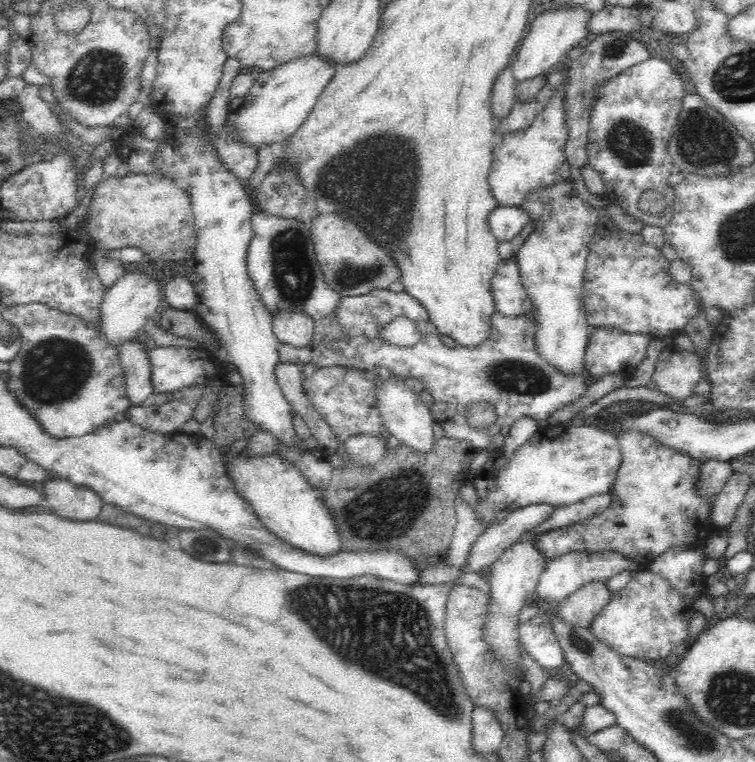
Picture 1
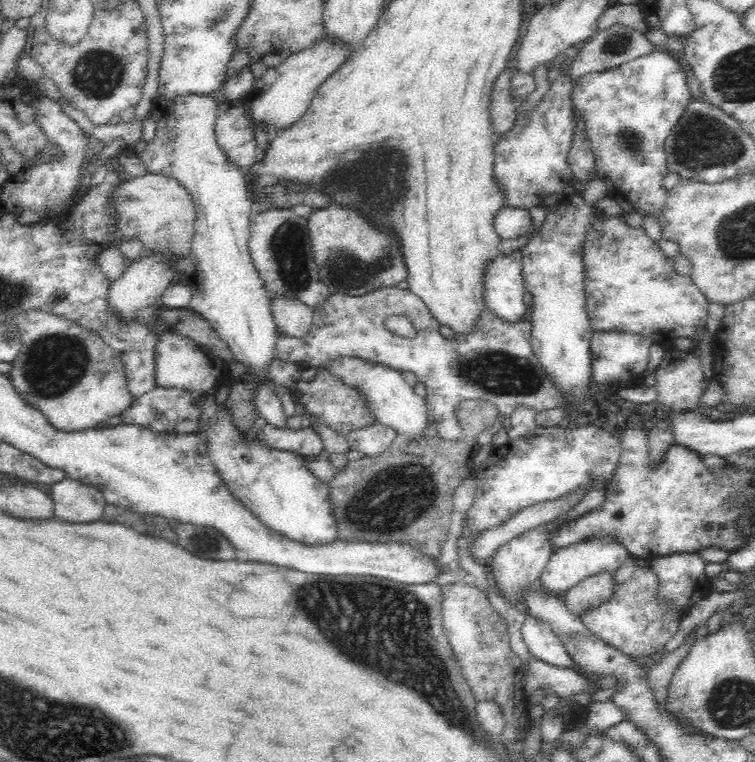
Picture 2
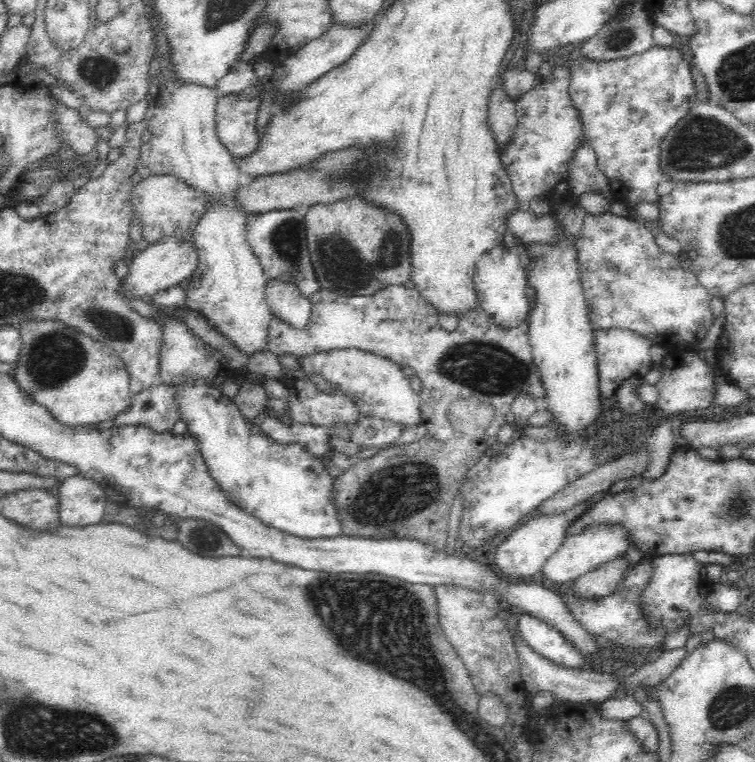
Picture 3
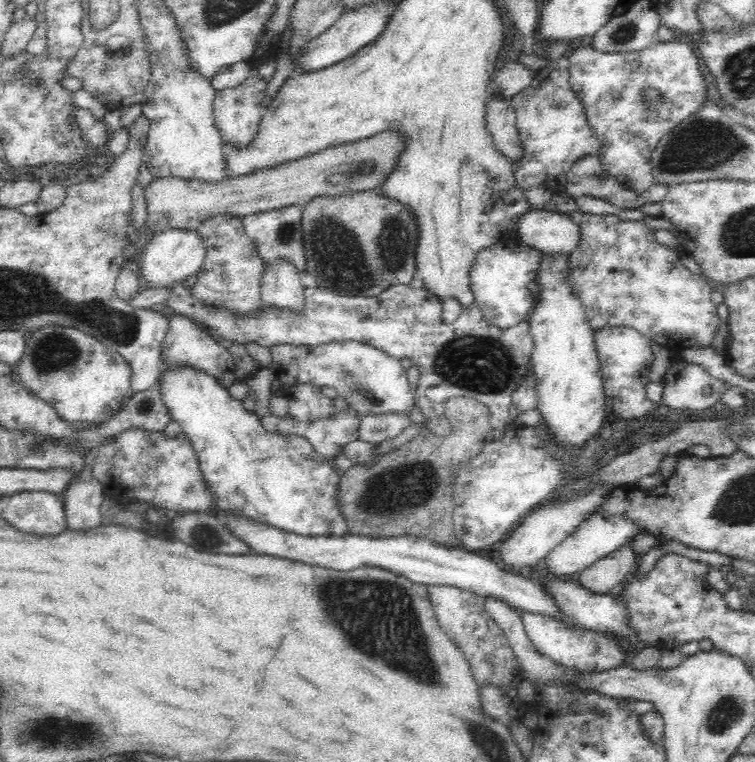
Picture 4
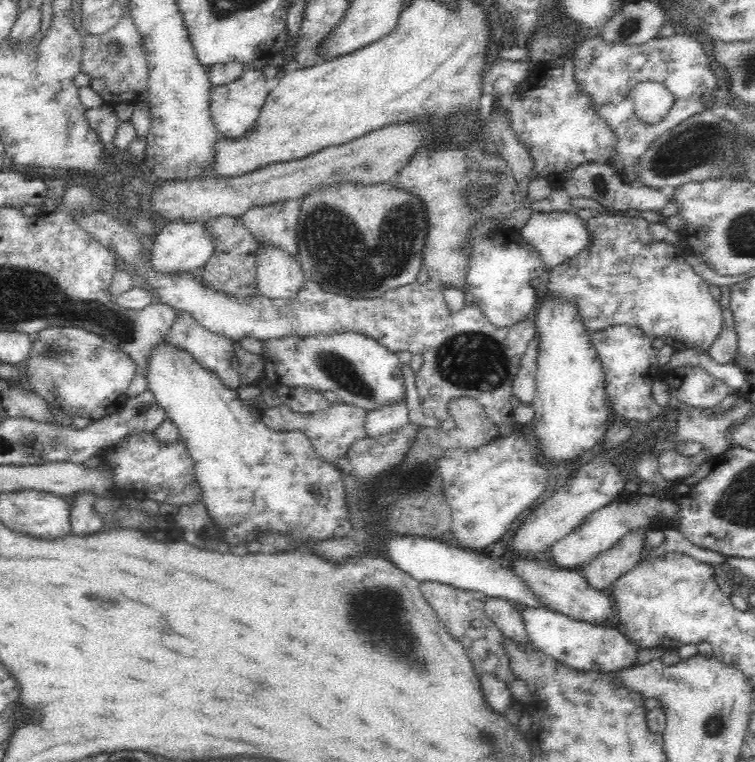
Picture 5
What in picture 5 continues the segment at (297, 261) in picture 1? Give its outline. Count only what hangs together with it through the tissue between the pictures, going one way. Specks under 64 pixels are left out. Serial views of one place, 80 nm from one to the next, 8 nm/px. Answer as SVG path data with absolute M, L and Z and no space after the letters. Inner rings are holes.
M282 199L254 205L240 218L243 226L256 237L257 243L270 241L292 255L297 254L295 239L299 199Z

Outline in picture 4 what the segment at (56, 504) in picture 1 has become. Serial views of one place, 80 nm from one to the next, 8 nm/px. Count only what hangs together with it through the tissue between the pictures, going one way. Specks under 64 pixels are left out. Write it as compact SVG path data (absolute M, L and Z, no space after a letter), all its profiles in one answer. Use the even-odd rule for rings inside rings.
M85 465L80 480L70 484L64 492L64 506L68 528L72 530L92 530L102 524L100 505L104 496L104 485L92 476L92 468Z

